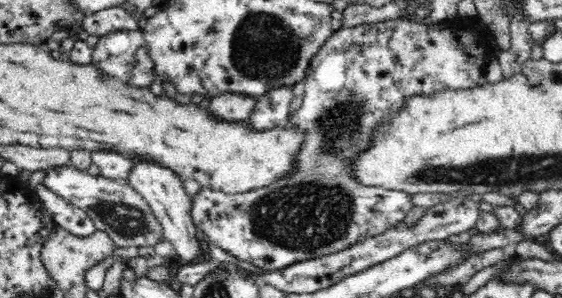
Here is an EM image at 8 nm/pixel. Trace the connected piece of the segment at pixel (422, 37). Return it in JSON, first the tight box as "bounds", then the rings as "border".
{"bounds":[192,16,493,270],"border":[[[457,16],[452,21],[442,21],[441,23],[424,25],[414,23],[413,21],[406,20],[385,20],[384,22],[377,22],[369,25],[360,25],[353,27],[339,27],[336,28],[334,34],[328,38],[328,40],[321,46],[321,49],[312,57],[309,62],[309,68],[305,70],[306,76],[304,80],[305,88],[303,94],[303,101],[300,108],[295,111],[296,114],[291,113],[290,124],[294,126],[300,126],[304,128],[306,132],[306,140],[302,144],[302,150],[298,154],[298,168],[296,172],[286,178],[286,180],[278,180],[274,184],[270,184],[268,188],[262,188],[262,190],[252,190],[246,192],[246,194],[223,194],[222,192],[213,191],[210,189],[200,189],[200,192],[196,194],[192,202],[192,219],[198,226],[199,230],[205,233],[205,237],[208,237],[211,245],[218,247],[232,256],[246,262],[251,262],[261,270],[280,270],[287,266],[310,260],[313,258],[320,258],[321,256],[328,256],[332,253],[342,252],[351,248],[356,244],[360,244],[368,238],[378,236],[390,230],[390,228],[396,226],[398,223],[402,223],[406,214],[413,208],[411,202],[411,196],[404,192],[397,192],[393,190],[386,190],[382,188],[367,188],[362,184],[358,184],[355,178],[350,176],[350,158],[362,150],[366,150],[366,146],[370,146],[370,136],[372,136],[372,130],[378,122],[386,122],[386,118],[390,118],[392,112],[400,110],[406,102],[406,98],[414,96],[414,94],[423,94],[428,96],[432,92],[438,92],[442,88],[450,88],[454,90],[472,88],[472,86],[478,85],[476,78],[480,75],[480,72],[488,64],[490,60],[490,42],[492,42],[493,35],[488,31],[477,30],[474,28],[475,23],[480,20],[470,20]]]}

